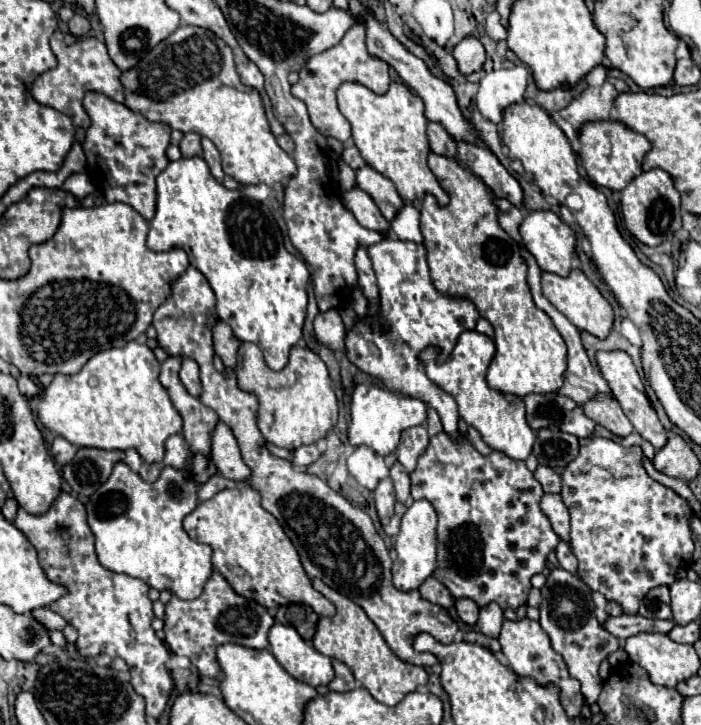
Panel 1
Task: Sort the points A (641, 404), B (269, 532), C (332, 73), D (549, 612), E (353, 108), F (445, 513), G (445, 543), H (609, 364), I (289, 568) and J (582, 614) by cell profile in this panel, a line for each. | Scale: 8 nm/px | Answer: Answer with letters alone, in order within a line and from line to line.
A H
B I
C
D J
E
F G

